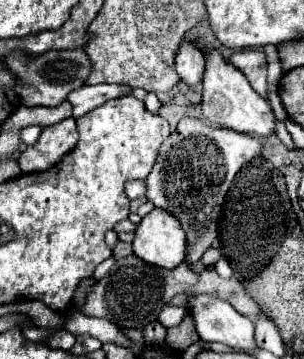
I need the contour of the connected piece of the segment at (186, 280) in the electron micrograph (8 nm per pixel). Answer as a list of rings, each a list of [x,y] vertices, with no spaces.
[[[130,255],[124,259],[118,259],[108,275],[104,275],[100,281],[96,281],[84,299],[82,313],[86,317],[102,317],[120,329],[136,329],[144,327],[152,321],[156,321],[158,313],[170,303],[172,297],[180,293],[188,293],[188,289],[198,281],[198,273],[192,269],[190,261],[182,261],[182,265],[174,269],[162,269],[146,261],[140,261],[138,257]]]

